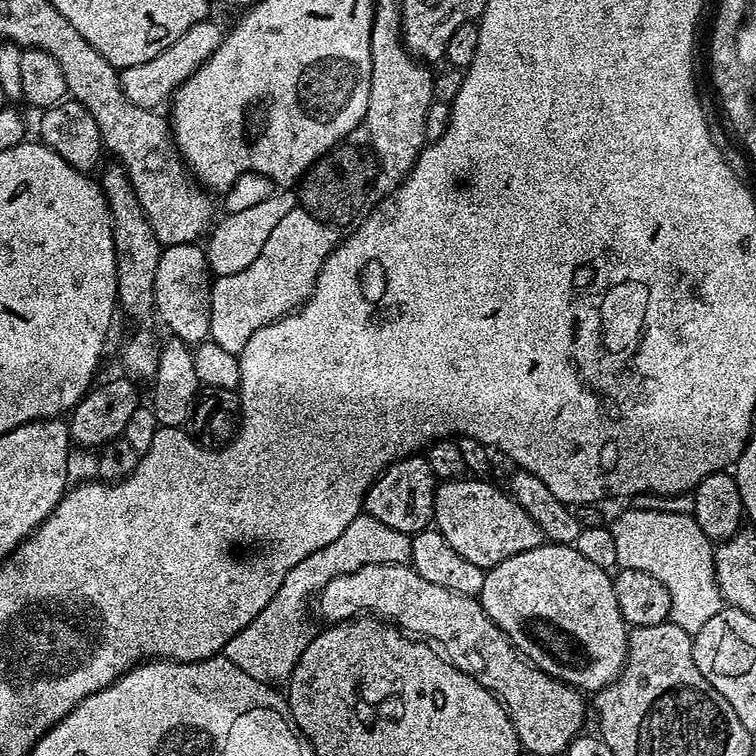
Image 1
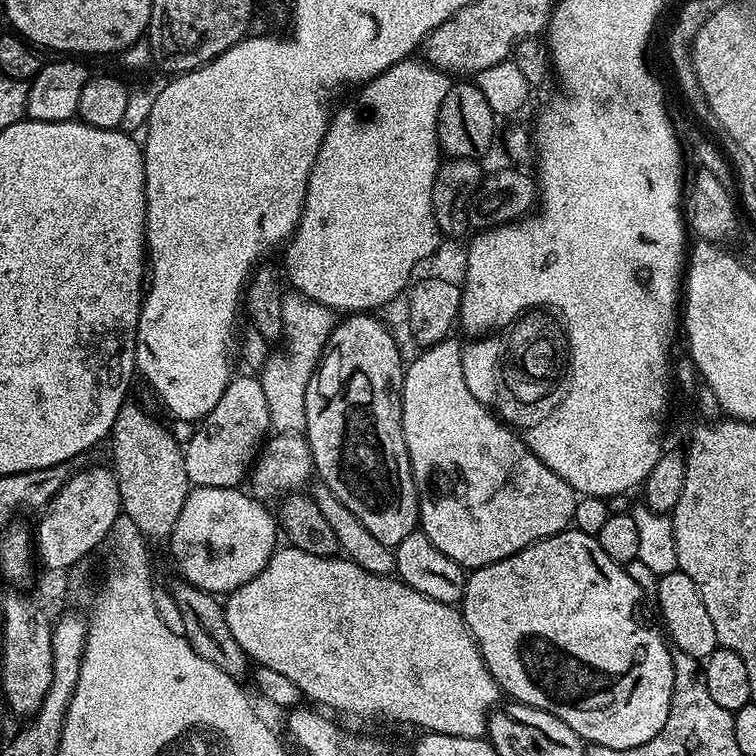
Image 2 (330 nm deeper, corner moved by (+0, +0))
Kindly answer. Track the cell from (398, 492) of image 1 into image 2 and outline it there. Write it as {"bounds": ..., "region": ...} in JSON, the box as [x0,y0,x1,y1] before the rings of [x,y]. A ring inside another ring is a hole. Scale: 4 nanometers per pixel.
{"bounds":[304,314,420,550],"region":[[[348,314],[335,325],[306,386],[304,432],[312,451],[315,475],[330,486],[334,498],[338,498],[378,542],[394,550],[406,534],[417,531],[420,499],[416,497],[416,483],[402,430],[400,394],[406,364],[400,361],[400,348],[392,337],[392,328],[383,319],[374,317],[372,314]]]}

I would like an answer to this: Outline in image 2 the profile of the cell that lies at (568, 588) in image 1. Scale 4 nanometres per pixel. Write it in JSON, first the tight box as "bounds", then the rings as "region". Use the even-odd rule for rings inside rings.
{"bounds":[462,530,674,750],"region":[[[565,530],[553,536],[547,536],[545,540],[526,546],[510,558],[502,558],[484,568],[475,569],[464,582],[462,615],[470,634],[476,639],[476,645],[490,674],[496,679],[496,685],[505,697],[508,696],[517,704],[529,704],[532,708],[554,714],[559,720],[566,722],[566,726],[570,726],[570,730],[577,732],[581,740],[588,744],[610,746],[614,750],[630,750],[634,746],[642,746],[650,742],[650,738],[654,738],[654,734],[658,734],[658,730],[666,726],[670,698],[674,690],[672,652],[665,637],[659,631],[656,633],[650,625],[644,624],[643,618],[640,617],[642,588],[634,582],[634,578],[630,578],[627,567],[614,562],[614,558],[610,558],[610,554],[602,550],[595,535],[587,536],[584,532],[572,531]]]}

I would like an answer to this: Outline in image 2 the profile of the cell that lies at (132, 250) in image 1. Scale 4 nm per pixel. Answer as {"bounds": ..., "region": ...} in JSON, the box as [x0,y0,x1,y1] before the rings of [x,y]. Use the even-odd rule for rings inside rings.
{"bounds":[110,402,190,541],"region":[[[125,402],[122,410],[118,410],[118,418],[114,418],[110,433],[110,467],[116,474],[120,507],[123,515],[129,516],[134,526],[138,526],[145,540],[167,541],[190,491],[183,461],[184,449],[172,437],[167,423],[164,425],[162,421],[155,420],[146,409],[132,403]]]}

